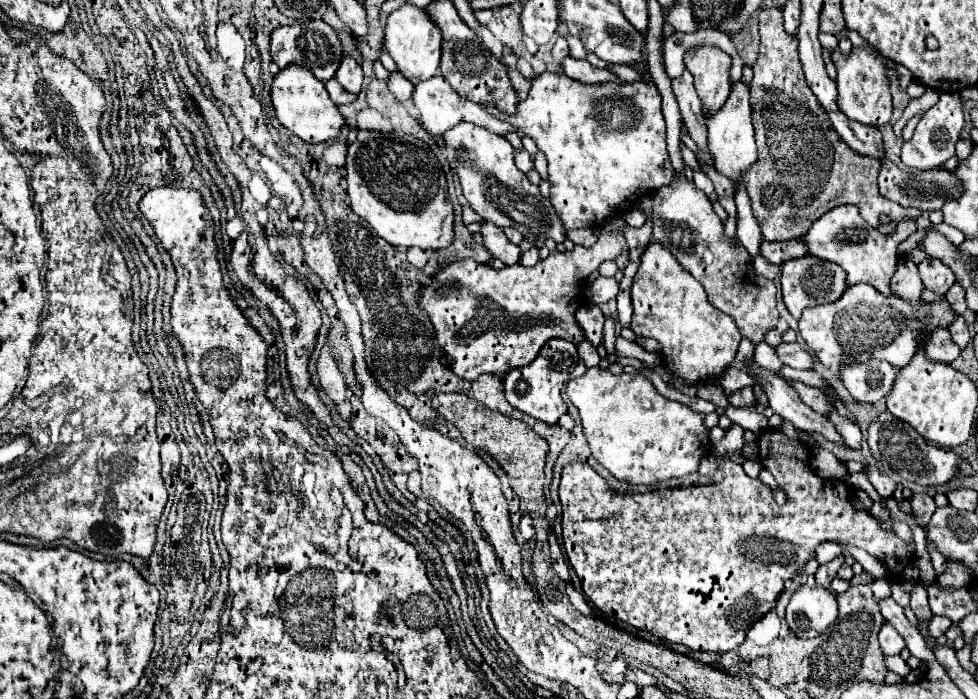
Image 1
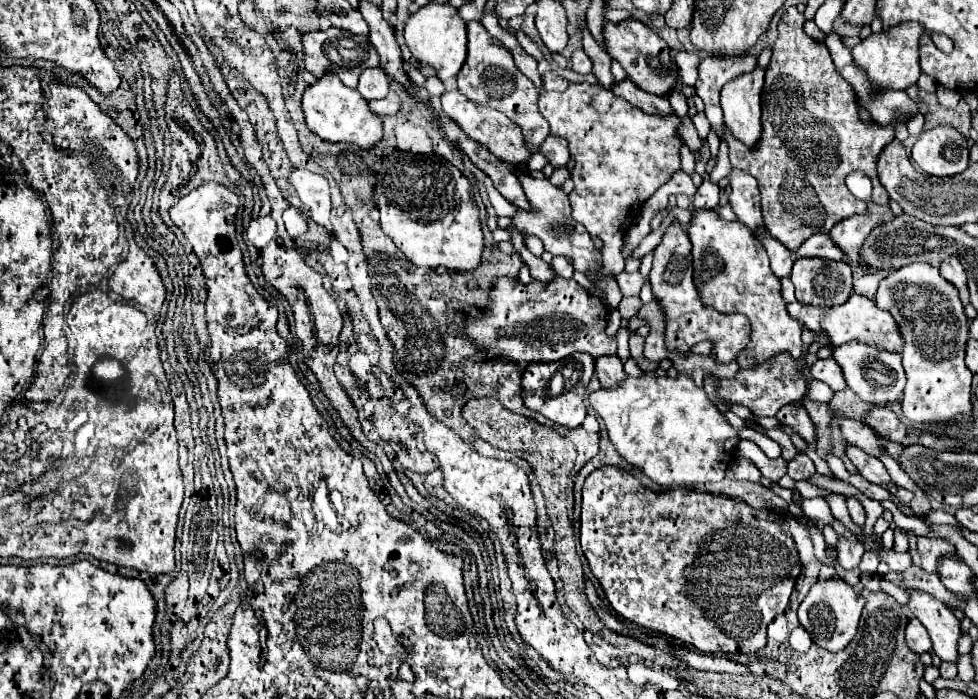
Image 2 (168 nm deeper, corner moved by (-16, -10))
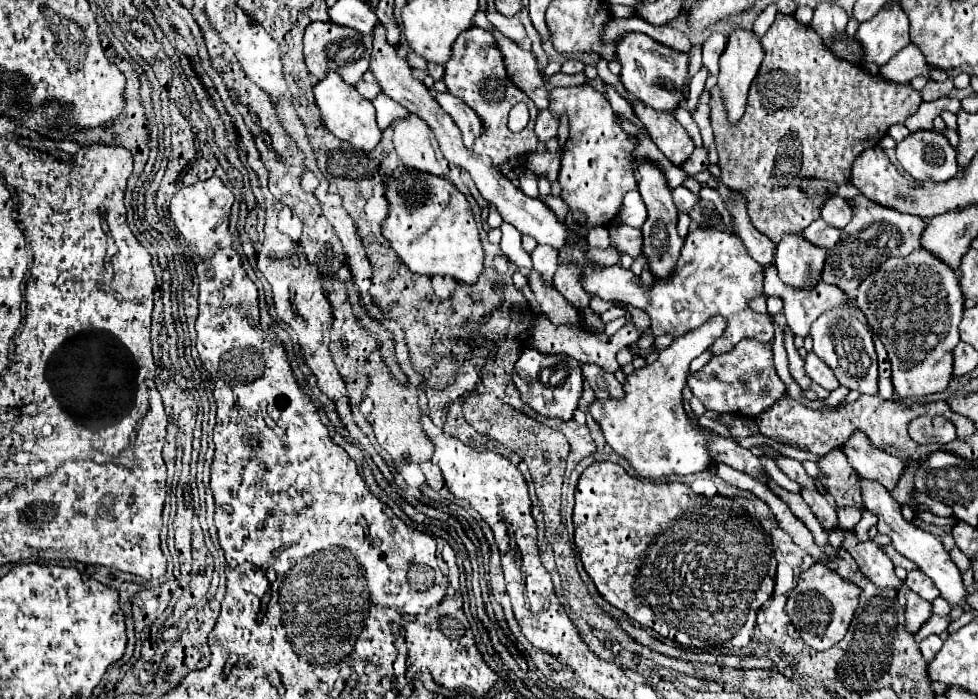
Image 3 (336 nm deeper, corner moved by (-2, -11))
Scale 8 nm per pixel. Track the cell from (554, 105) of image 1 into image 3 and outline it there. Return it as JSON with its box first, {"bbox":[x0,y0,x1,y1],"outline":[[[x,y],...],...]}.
{"bbox":[550,84,636,228],"outline":[[[588,84],[554,88],[550,92],[550,98],[552,98],[550,112],[558,118],[566,112],[570,118],[570,140],[568,140],[570,144],[564,148],[562,168],[558,176],[558,182],[562,184],[562,200],[570,206],[572,212],[582,210],[588,214],[586,224],[588,228],[600,224],[608,226],[620,208],[624,194],[636,188],[634,160],[632,160],[636,138],[630,140],[630,136],[618,124],[616,114],[610,108],[606,96],[596,92]]]}

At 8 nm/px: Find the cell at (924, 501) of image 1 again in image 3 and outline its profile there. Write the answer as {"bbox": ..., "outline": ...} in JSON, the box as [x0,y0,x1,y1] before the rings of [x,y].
{"bbox":[914,492,953,517],"outline":[[[916,492],[914,496],[916,496],[916,500],[918,500],[920,504],[926,505],[928,507],[928,510],[936,516],[949,517],[953,515],[952,508],[944,504],[944,502],[938,502],[937,500],[928,498],[928,496],[922,496],[920,492]]]}

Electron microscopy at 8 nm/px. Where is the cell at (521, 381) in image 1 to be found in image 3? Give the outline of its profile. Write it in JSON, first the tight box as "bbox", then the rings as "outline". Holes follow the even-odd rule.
{"bbox":[514,348,584,420],"outline":[[[524,348],[514,368],[514,384],[520,390],[522,400],[536,412],[552,418],[562,418],[562,420],[572,418],[572,412],[576,410],[582,394],[582,382],[584,378],[580,364],[574,362],[574,358],[566,358],[566,354],[548,356],[548,354],[538,354],[538,350],[534,348]],[[550,366],[552,366],[552,376],[548,378],[548,382],[542,382],[542,372],[548,370]]]}

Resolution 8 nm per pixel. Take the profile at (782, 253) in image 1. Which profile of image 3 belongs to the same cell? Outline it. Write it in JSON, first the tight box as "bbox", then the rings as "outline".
{"bbox":[802,218,840,248],"outline":[[[818,218],[818,220],[814,220],[814,222],[802,232],[802,236],[804,236],[806,240],[810,240],[812,244],[816,244],[816,246],[834,248],[834,244],[836,244],[838,238],[840,238],[840,230],[834,228],[834,226],[830,226],[830,224],[826,224],[822,218]]]}

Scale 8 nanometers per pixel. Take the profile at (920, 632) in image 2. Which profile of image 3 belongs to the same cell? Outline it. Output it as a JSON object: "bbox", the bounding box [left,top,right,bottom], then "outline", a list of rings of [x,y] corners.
{"bbox":[906,590,932,632],"outline":[[[906,590],[906,602],[906,628],[916,632],[932,616],[932,602],[920,598],[912,590]]]}

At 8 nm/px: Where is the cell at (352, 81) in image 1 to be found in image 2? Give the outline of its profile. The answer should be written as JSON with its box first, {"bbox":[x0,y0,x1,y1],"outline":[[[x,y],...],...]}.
{"bbox":[356,67,388,99],"outline":[[[380,67],[366,69],[356,89],[364,99],[384,99],[388,95],[388,77]]]}

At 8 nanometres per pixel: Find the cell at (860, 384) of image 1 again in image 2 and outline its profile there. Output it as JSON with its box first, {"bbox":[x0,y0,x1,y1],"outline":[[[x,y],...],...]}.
{"bbox":[832,341,906,405],"outline":[[[852,341],[852,343],[846,343],[838,349],[834,349],[832,357],[842,367],[848,387],[862,401],[866,401],[870,405],[888,405],[888,403],[896,403],[896,401],[902,399],[902,391],[904,391],[904,385],[906,385],[906,375],[904,375],[900,353],[880,351],[880,349],[868,347],[860,341]]]}

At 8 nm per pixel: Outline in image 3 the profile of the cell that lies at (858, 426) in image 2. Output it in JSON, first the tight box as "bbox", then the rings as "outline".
{"bbox":[844,432,906,492],"outline":[[[856,432],[846,444],[844,444],[844,454],[852,468],[866,480],[880,482],[888,492],[894,490],[898,484],[902,472],[906,470],[906,462],[902,458],[894,458],[870,444],[870,440],[862,434]]]}

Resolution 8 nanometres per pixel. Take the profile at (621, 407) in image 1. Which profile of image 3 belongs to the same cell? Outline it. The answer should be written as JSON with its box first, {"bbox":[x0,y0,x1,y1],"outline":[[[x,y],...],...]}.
{"bbox":[590,316,726,480],"outline":[[[712,316],[702,326],[682,334],[668,348],[660,350],[654,364],[634,370],[624,384],[626,396],[622,400],[596,400],[590,406],[590,414],[600,424],[606,442],[614,452],[624,456],[642,478],[656,480],[670,474],[686,476],[702,472],[710,464],[706,440],[716,434],[690,424],[682,406],[682,388],[686,386],[690,362],[708,350],[708,346],[722,336],[724,328],[726,320],[722,316]]]}

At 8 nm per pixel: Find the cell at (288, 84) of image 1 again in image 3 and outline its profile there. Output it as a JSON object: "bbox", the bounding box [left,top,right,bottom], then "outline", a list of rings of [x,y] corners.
{"bbox":[314,70,382,152],"outline":[[[330,70],[326,74],[326,78],[316,84],[314,96],[316,96],[316,104],[320,108],[324,124],[328,126],[328,130],[336,138],[346,140],[346,142],[350,142],[352,146],[356,146],[358,150],[364,150],[364,152],[374,150],[376,144],[382,140],[382,130],[376,124],[376,112],[374,112],[372,102],[362,98],[358,94],[358,90],[354,86],[346,84],[334,70]]]}

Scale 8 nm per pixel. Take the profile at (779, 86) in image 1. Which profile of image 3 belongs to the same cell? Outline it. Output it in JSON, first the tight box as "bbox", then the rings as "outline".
{"bbox":[710,12,922,244],"outline":[[[778,12],[774,24],[762,38],[762,46],[766,58],[750,86],[744,116],[736,124],[730,124],[718,86],[712,88],[710,108],[722,182],[732,190],[744,192],[752,224],[778,244],[784,234],[800,234],[812,220],[820,218],[820,204],[826,196],[806,198],[800,190],[800,182],[804,178],[824,178],[838,184],[848,182],[854,158],[862,154],[862,150],[874,148],[888,134],[890,126],[902,124],[908,116],[916,114],[922,96],[910,82],[896,84],[862,70],[858,64],[832,56],[812,26],[800,24],[794,16]]]}

